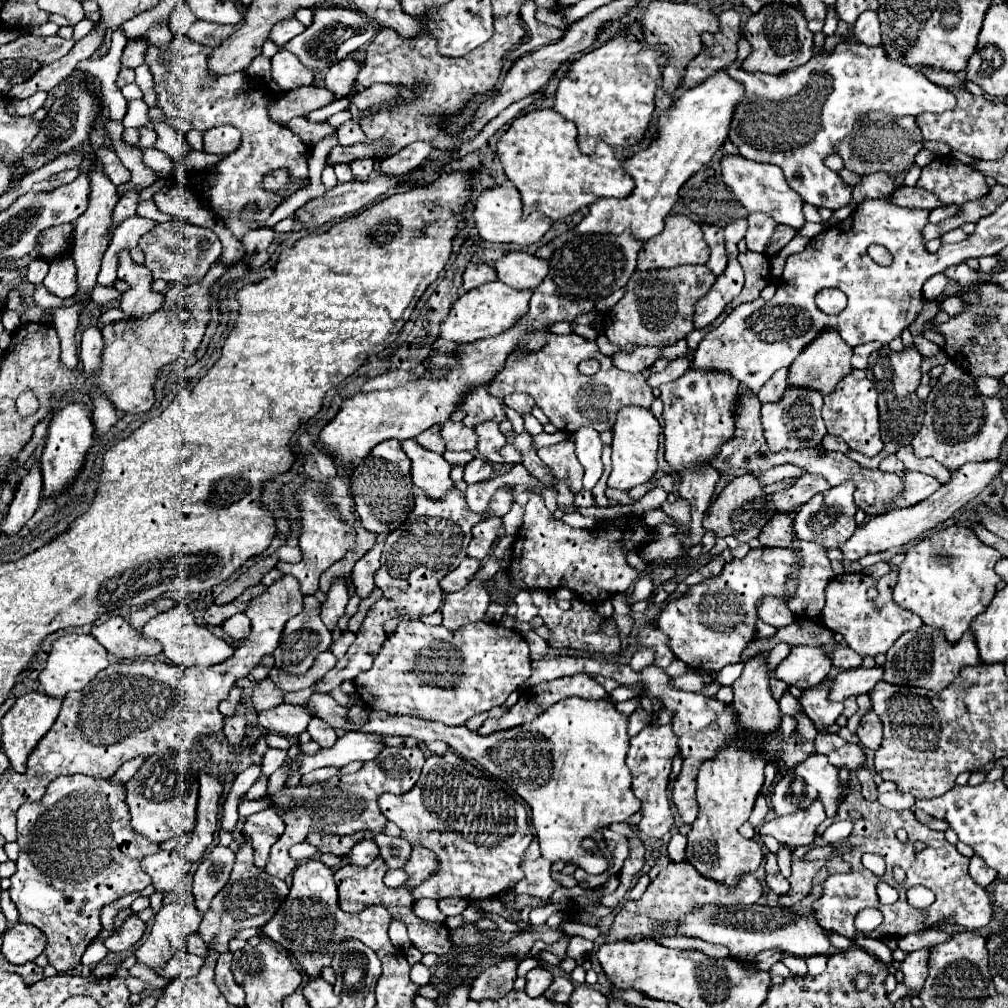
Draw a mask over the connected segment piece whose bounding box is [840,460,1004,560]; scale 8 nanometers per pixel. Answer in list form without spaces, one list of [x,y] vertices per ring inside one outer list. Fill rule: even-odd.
[[[996,460],[996,462],[974,462],[974,464],[962,466],[958,472],[952,474],[952,480],[946,486],[942,486],[938,492],[934,492],[930,498],[926,498],[926,500],[922,500],[922,502],[918,502],[916,506],[910,506],[910,508],[886,512],[882,516],[872,518],[864,526],[858,526],[856,532],[840,546],[844,558],[846,560],[858,560],[866,554],[886,552],[894,546],[910,544],[910,542],[922,538],[924,532],[928,532],[928,530],[936,528],[938,524],[946,522],[956,510],[960,510],[966,502],[976,498],[992,482],[992,478],[1002,472],[1002,468],[1004,468],[1004,464],[1000,464],[1000,460]]]

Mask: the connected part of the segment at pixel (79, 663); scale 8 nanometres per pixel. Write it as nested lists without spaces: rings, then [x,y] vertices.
[[[66,634],[54,642],[52,652],[48,654],[46,668],[40,672],[40,678],[38,678],[40,688],[44,694],[48,694],[52,698],[64,698],[72,690],[82,690],[108,664],[110,664],[110,660],[108,660],[106,650],[102,650],[102,646],[98,646],[98,642],[92,638],[92,634]]]

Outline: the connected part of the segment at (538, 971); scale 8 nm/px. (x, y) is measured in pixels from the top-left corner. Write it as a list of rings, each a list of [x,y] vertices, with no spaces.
[[[542,966],[530,970],[526,974],[526,994],[532,996],[532,998],[542,996],[548,990],[548,986],[552,984],[552,980],[554,980],[554,976],[546,968],[542,968]]]

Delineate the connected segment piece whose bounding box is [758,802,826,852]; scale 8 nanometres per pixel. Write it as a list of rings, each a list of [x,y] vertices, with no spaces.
[[[812,802],[808,810],[798,810],[790,816],[778,816],[760,824],[758,832],[774,836],[786,848],[796,850],[798,846],[808,846],[816,838],[816,828],[826,820],[820,802]]]

